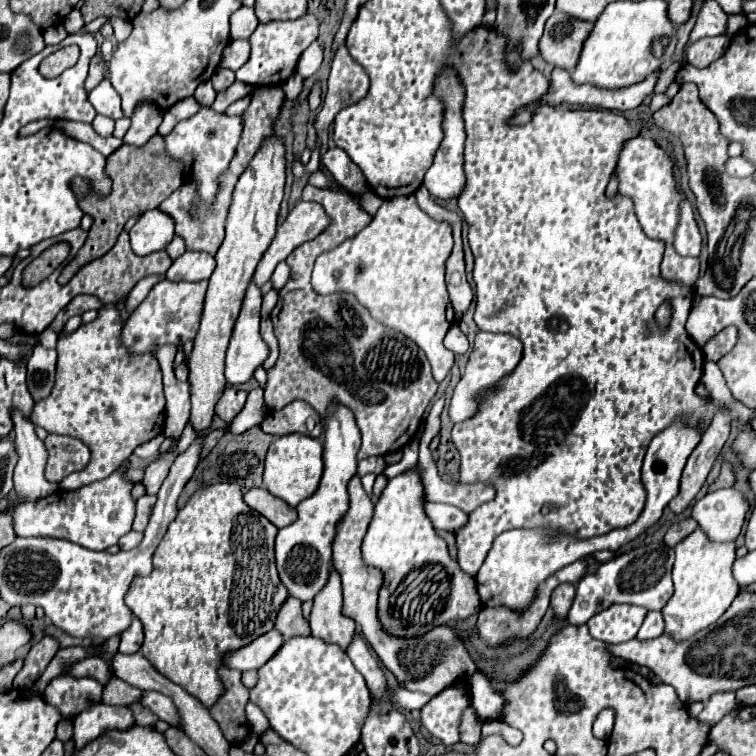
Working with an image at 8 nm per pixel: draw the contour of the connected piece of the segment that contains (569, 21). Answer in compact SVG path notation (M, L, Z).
M556 11L546 21L544 35L538 43L542 59L554 67L560 67L572 73L576 67L578 55L582 51L582 43L592 31L592 27L594 25L588 21L580 21Z

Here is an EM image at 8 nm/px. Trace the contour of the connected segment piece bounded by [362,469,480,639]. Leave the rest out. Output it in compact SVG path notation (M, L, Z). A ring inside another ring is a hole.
M418 469L390 479L374 505L374 515L362 541L364 563L384 571L378 619L384 631L400 639L426 635L434 627L466 619L480 611L476 581L448 555L446 543L436 535L422 509L424 501Z

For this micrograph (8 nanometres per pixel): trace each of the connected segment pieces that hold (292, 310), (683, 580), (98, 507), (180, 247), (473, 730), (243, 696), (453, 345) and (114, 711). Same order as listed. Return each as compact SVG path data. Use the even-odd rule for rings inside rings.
M315 171L308 184L304 187L302 199L324 205L332 217L332 225L316 239L296 247L286 259L290 265L290 279L280 289L280 299L270 313L280 357L276 365L268 369L264 401L268 409L282 409L290 401L302 399L324 417L328 401L336 397L354 411L356 423L362 431L358 459L388 455L388 451L402 449L416 435L424 411L436 395L438 383L430 373L430 363L424 359L422 349L414 341L400 337L398 331L374 321L368 309L362 307L354 295L344 293L322 297L310 287L310 273L316 257L324 251L332 251L342 241L362 231L372 221L368 211L378 211L382 197L374 191L364 191L358 199L344 187L328 189L340 187L328 171Z
M696 529L682 543L674 547L676 561L672 569L674 595L662 607L664 633L672 641L684 641L712 625L734 601L740 585L732 577L732 563L736 559L736 543L708 543L708 537Z
M126 459L126 463L112 471L112 475L108 475L106 479L94 481L76 491L58 489L40 501L20 503L12 513L16 535L58 537L96 551L104 551L116 545L118 539L132 529L134 521L134 499L130 493L136 483L128 479L128 469L130 461Z
M174 235L174 239L172 239L172 243L168 243L168 247L164 249L172 259L178 259L184 251L186 251L186 243L184 243L184 239L180 239L180 235Z
M470 707L464 711L464 717L462 717L462 725L460 725L460 741L464 743L478 743L482 739L480 735L480 727L482 723L478 721L478 715L476 711Z
M220 667L218 675L222 679L224 693L210 707L210 715L222 729L224 737L232 745L236 745L248 735L248 727L244 719L244 707L248 703L248 689L240 681L240 671Z
M456 323L450 327L450 331L448 331L446 339L444 339L444 345L454 353L468 353L468 347L470 347L466 335L460 331L460 327Z
M96 705L88 711L82 711L73 723L73 738L75 749L80 749L84 743L96 739L106 729L120 729L120 713L126 709L126 719L132 719L132 711L128 707L116 707L116 705Z

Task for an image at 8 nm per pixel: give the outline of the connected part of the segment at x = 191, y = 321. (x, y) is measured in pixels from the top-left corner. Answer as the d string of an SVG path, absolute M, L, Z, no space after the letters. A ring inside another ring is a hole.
M160 281L156 283L148 297L138 305L138 309L128 317L122 327L120 345L126 347L132 355L142 353L156 353L162 345L184 345L194 341L196 331L200 327L200 315L204 309L204 295L208 289L208 281L198 283L174 283L174 281Z

